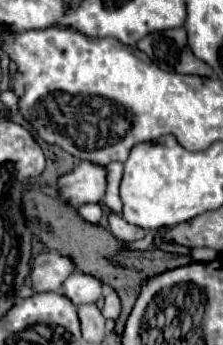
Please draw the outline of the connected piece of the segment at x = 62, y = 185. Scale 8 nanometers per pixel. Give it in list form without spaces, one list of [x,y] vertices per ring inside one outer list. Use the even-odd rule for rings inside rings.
[[[79,162],[71,172],[59,176],[57,190],[65,204],[81,206],[87,202],[101,202],[105,194],[105,168],[91,162]]]

